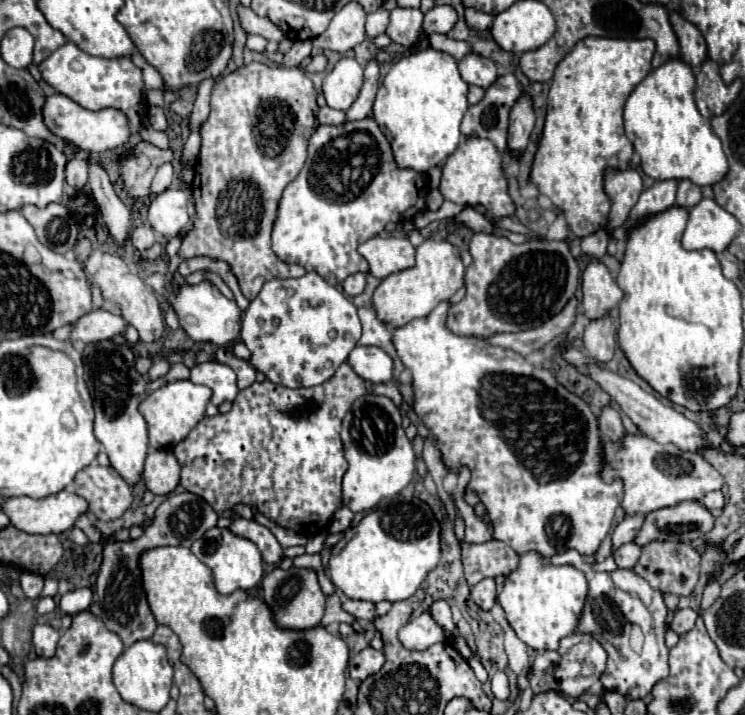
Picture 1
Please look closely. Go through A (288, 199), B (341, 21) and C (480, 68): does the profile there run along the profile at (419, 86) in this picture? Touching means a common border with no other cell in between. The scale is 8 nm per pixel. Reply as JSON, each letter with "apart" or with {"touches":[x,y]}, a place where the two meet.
{"A":{"touches":[391,149]},"B":"apart","C":{"touches":[460,75]}}

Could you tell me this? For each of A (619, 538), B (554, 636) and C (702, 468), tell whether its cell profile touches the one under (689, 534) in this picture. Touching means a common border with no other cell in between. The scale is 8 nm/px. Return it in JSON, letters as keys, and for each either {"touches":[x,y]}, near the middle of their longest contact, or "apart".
{"A":{"touches":[639,528]},"B":"apart","C":{"touches":[672,505]}}

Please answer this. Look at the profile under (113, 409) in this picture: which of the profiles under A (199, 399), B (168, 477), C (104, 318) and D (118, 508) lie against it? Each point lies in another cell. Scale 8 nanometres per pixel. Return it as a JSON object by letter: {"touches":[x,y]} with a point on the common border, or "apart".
{"A":{"touches":[144,420]},"B":{"touches":[144,466]},"C":{"touches":[97,341]},"D":{"touches":[119,475]}}

